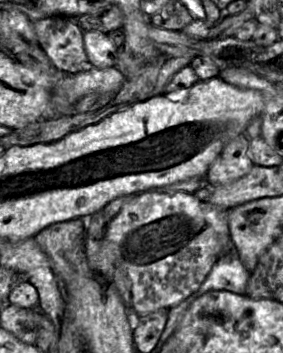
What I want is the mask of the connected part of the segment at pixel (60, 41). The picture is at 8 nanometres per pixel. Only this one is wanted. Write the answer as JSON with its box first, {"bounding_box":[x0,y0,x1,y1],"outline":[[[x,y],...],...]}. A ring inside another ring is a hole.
{"bounding_box":[33,17,92,74],"outline":[[[48,17],[33,22],[33,26],[38,45],[56,69],[75,74],[92,67],[84,50],[84,32],[74,19]]]}

